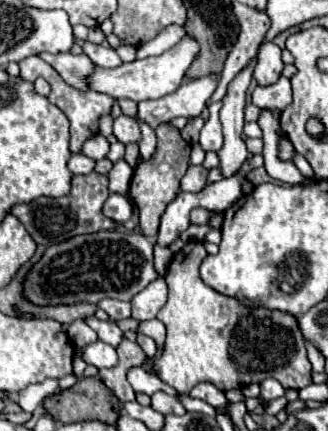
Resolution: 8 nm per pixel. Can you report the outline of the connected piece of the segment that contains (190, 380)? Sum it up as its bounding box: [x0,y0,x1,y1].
[155,242,311,394]

